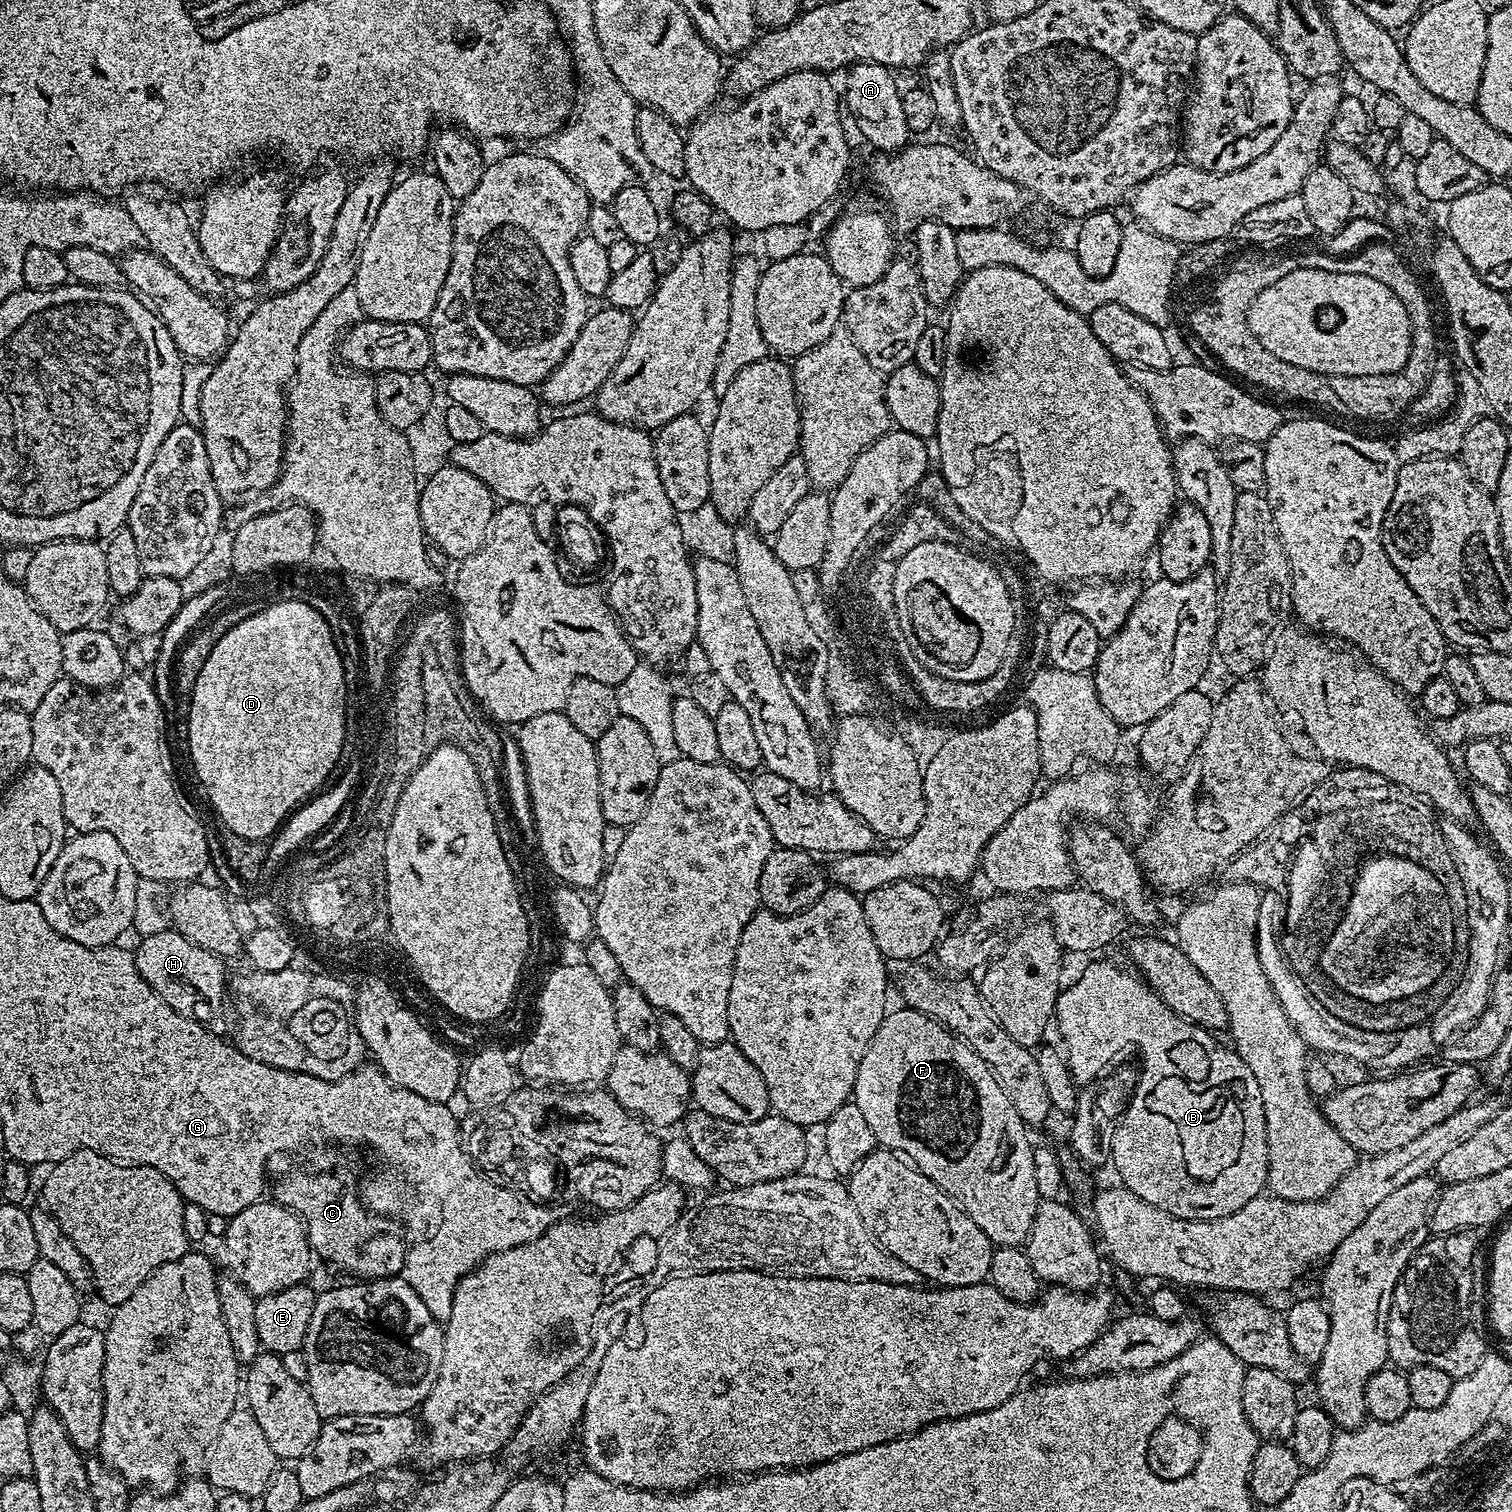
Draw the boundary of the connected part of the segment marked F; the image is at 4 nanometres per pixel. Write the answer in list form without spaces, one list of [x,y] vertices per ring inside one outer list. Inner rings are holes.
[[[900,1006],[897,1012],[889,1011],[878,1026],[878,1030],[858,1066],[858,1078],[854,1082],[852,1095],[858,1110],[862,1110],[863,1116],[866,1117],[870,1130],[874,1130],[877,1145],[911,1161],[917,1170],[926,1174],[926,1178],[933,1180],[940,1189],[963,1208],[964,1213],[984,1231],[986,1238],[990,1238],[993,1245],[1001,1248],[1018,1248],[1027,1245],[1028,1235],[1034,1226],[1034,1214],[1041,1201],[1034,1178],[1034,1158],[1032,1157],[1034,1144],[1028,1141],[1028,1136],[1024,1133],[1026,1131],[1024,1119],[1020,1117],[1018,1110],[1014,1110],[1010,1098],[1004,1093],[1000,1083],[996,1081],[996,1076],[988,1069],[986,1062],[982,1062],[982,1058],[978,1058],[978,1054],[974,1054],[968,1041],[960,1039],[959,1036],[943,1028],[937,1020],[931,1020],[929,1016],[916,1012],[913,1008]]]

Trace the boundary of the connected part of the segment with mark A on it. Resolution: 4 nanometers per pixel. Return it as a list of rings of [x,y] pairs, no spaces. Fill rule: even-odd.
[[[859,61],[849,67],[846,78],[845,105],[854,112],[862,122],[862,132],[865,138],[884,154],[894,154],[907,147],[912,133],[906,124],[906,114],[902,107],[902,90],[898,86],[895,73],[881,64]]]

